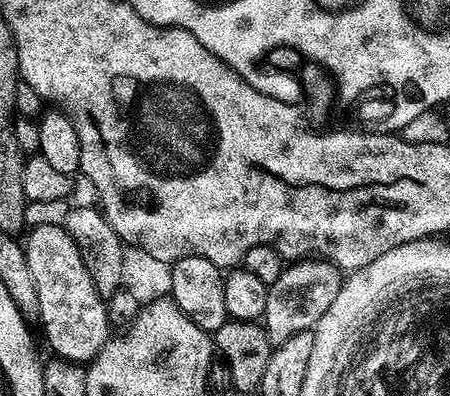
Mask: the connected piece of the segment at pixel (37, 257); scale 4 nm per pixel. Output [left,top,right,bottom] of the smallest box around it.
[26,225,112,365]

